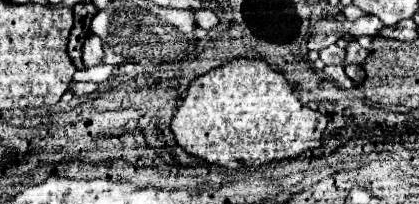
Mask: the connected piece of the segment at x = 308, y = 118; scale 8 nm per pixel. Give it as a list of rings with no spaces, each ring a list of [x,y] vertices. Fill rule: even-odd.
[[[233,58],[195,78],[171,120],[171,132],[187,154],[225,168],[261,166],[319,148],[325,126],[327,118],[303,106],[281,72],[251,58]]]

